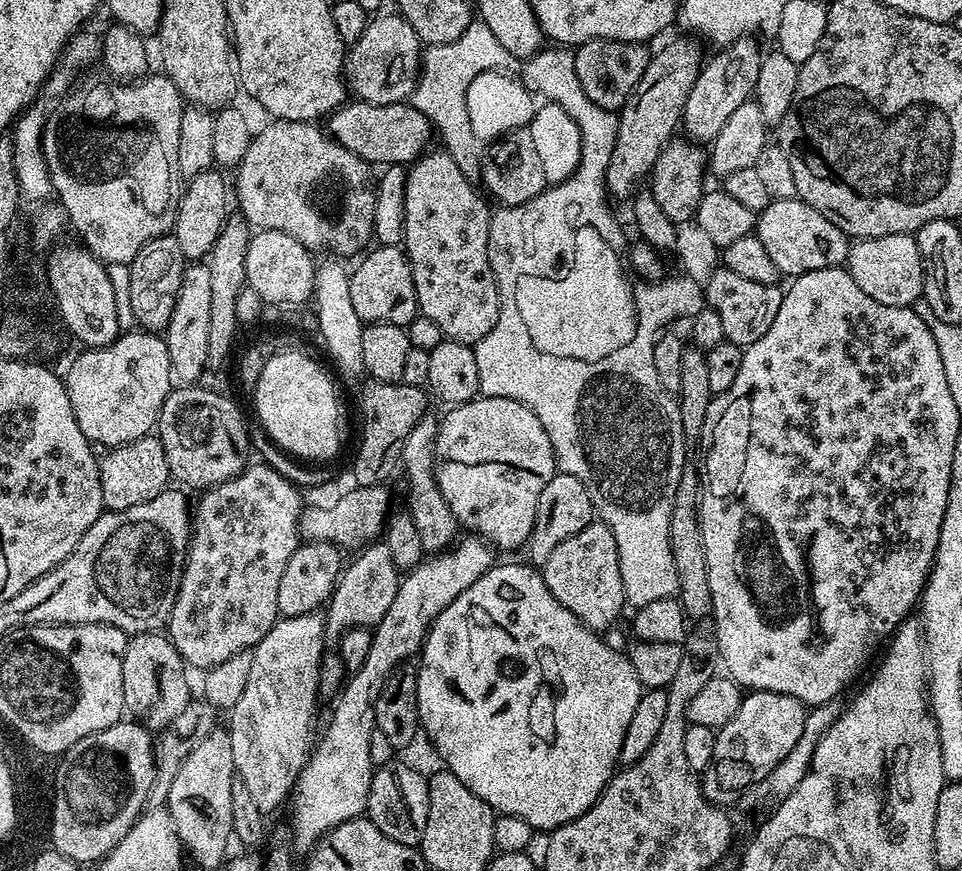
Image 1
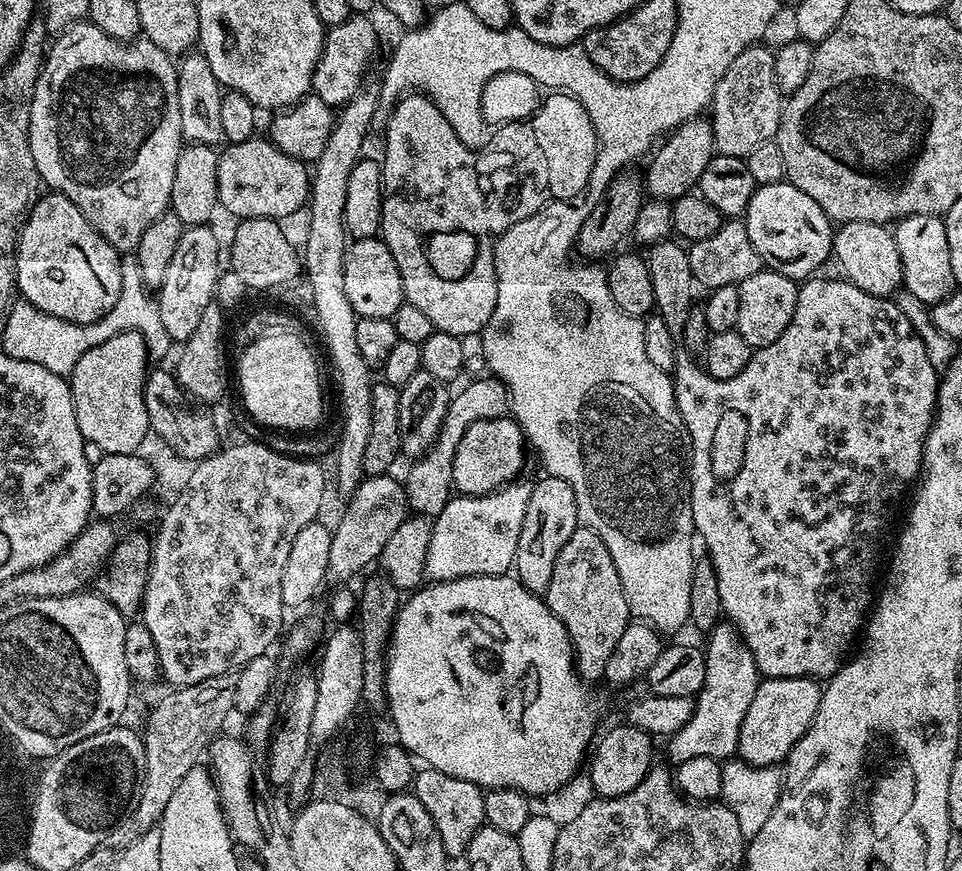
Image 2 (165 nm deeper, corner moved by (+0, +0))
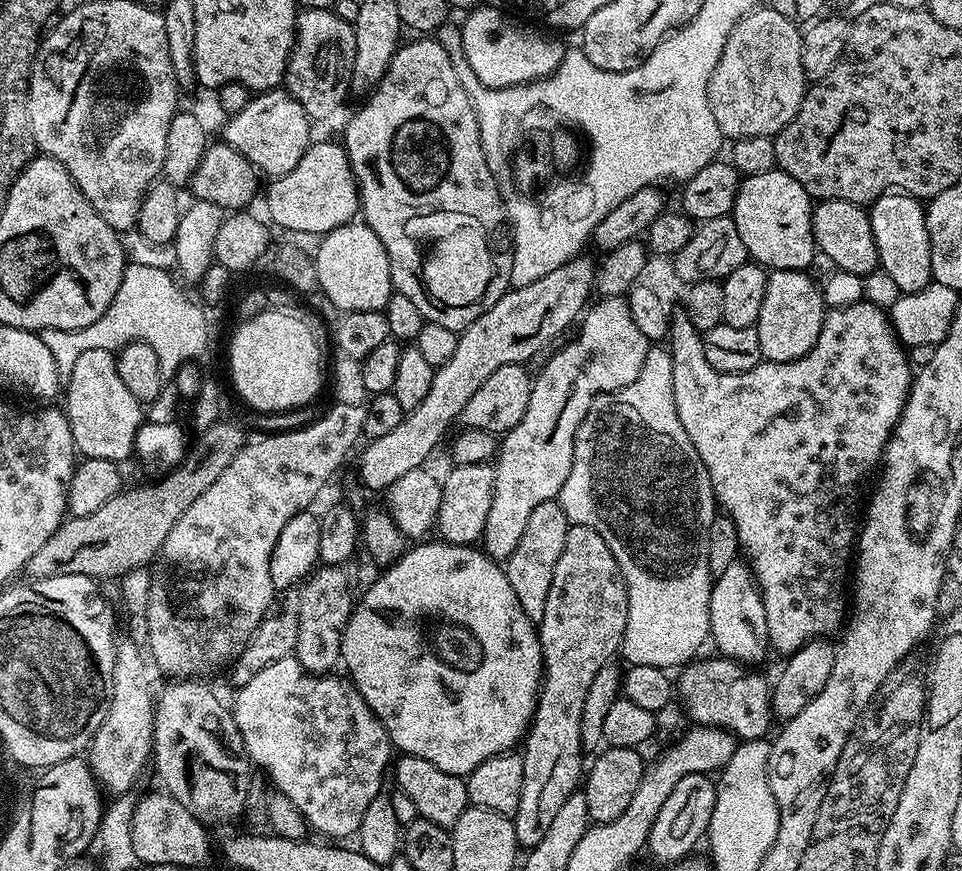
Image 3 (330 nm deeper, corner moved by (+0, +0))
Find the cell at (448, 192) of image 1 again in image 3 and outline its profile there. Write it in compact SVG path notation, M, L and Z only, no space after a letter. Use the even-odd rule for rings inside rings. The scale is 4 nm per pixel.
M416 38L413 44L401 43L386 74L380 79L379 84L371 89L368 98L369 100L349 118L348 125L344 128L344 137L342 137L343 146L350 158L350 166L356 179L356 187L360 189L360 212L363 223L367 224L370 230L374 230L382 246L386 246L386 254L390 258L393 289L406 294L406 298L411 298L414 306L422 310L427 323L446 326L446 330L454 330L459 334L466 326L470 326L470 322L474 322L474 318L486 314L486 310L490 310L490 306L494 306L494 302L498 302L498 298L502 298L502 294L508 291L512 282L510 278L512 241L504 213L506 204L504 200L496 204L496 196L502 192L502 188L501 185L496 184L497 177L488 169L486 158L482 154L478 118L474 114L474 106L460 84L450 54L436 38Z

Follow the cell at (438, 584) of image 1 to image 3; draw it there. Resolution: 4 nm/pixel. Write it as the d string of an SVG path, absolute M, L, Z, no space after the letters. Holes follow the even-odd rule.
M605 296L597 301L597 304L595 301L583 313L575 329L576 337L569 344L561 343L561 348L545 362L544 369L538 374L535 373L530 390L530 403L526 405L526 414L522 414L522 422L518 422L518 426L514 426L509 432L503 433L499 441L498 455L494 460L494 498L490 502L490 514L486 514L482 537L483 551L497 562L507 561L508 556L514 554L518 538L522 538L522 530L526 530L530 514L534 514L534 506L559 497L566 478L570 478L576 431L578 426L582 426L582 418L586 418L594 398L602 392L622 390L630 386L630 382L634 382L638 374L642 374L650 341L646 334L642 334L642 330L638 330L634 318L630 318L627 299L624 296Z

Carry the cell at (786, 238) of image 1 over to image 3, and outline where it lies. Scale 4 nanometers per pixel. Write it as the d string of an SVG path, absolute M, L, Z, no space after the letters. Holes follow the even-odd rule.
M771 168L766 174L754 174L741 179L740 189L730 213L738 226L742 242L746 242L749 257L768 270L811 269L812 259L817 259L818 249L812 233L814 201L790 174Z

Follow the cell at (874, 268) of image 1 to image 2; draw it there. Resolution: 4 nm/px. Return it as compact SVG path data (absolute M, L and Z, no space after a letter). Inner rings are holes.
M843 222L832 237L832 256L840 263L843 279L871 296L895 297L904 283L902 258L891 227L874 222Z

